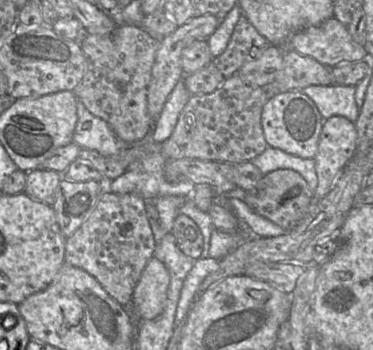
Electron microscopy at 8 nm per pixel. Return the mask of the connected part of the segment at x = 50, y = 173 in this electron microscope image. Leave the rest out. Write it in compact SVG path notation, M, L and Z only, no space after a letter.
M36 169L26 173L24 193L35 200L52 206L64 172L58 173L53 170Z

